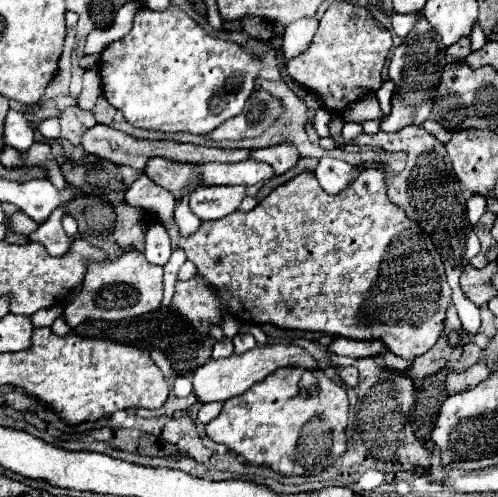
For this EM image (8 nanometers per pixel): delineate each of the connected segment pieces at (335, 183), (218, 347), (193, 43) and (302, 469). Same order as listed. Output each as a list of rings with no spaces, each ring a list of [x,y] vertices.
[[[322,157],[314,175],[318,177],[324,191],[338,193],[338,191],[344,191],[350,185],[350,181],[358,177],[358,169],[348,165],[346,161]]]
[[[226,339],[222,343],[216,343],[214,345],[214,351],[212,351],[212,359],[222,359],[222,357],[228,357],[234,353],[234,347],[232,347],[232,341]]]
[[[174,5],[164,11],[152,11],[146,7],[138,9],[132,31],[122,41],[112,43],[100,55],[100,77],[104,89],[102,95],[106,101],[120,109],[130,125],[166,133],[188,131],[206,135],[220,127],[226,119],[238,115],[254,91],[258,71],[260,61],[254,59],[246,49],[236,43],[206,35],[198,23],[194,23],[180,7]]]
[[[294,367],[280,368],[262,383],[252,385],[244,395],[224,403],[222,413],[206,425],[206,435],[214,443],[226,445],[232,453],[242,455],[250,465],[266,465],[280,475],[318,475],[346,451],[346,419],[348,397],[346,389],[332,379],[320,379],[320,371],[300,371]]]

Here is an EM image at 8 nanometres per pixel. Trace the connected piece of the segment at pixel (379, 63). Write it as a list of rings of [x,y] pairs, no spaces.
[[[338,1],[324,13],[312,47],[304,55],[292,59],[286,69],[296,83],[322,101],[324,109],[336,117],[342,117],[352,103],[380,89],[382,69],[390,49],[392,33],[380,21],[376,21],[366,7]]]

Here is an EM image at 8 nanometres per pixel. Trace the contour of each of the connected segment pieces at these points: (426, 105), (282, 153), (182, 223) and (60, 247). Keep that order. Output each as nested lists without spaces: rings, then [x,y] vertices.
[[[420,15],[418,23],[406,35],[404,43],[396,47],[394,57],[390,61],[388,75],[396,83],[396,91],[392,97],[392,111],[388,117],[382,119],[382,131],[394,133],[408,125],[422,125],[428,119],[444,65],[446,65],[446,47],[440,43],[440,35],[432,29],[428,19]]]
[[[282,143],[276,147],[266,147],[266,149],[256,149],[254,153],[250,153],[250,157],[254,161],[264,161],[268,163],[276,175],[286,173],[288,169],[292,169],[292,165],[296,165],[298,161],[298,151],[292,143]]]
[[[182,199],[174,209],[174,221],[180,227],[182,235],[190,235],[200,227],[200,221],[194,217],[194,213],[188,209],[188,201]]]
[[[56,207],[56,211],[52,211],[52,215],[34,231],[30,233],[30,241],[40,241],[46,251],[52,257],[62,257],[66,255],[74,243],[74,239],[70,239],[64,229],[62,229],[62,217],[66,215],[64,207]]]

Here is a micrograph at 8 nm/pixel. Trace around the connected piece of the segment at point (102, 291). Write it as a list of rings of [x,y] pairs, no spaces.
[[[128,251],[108,263],[88,263],[80,293],[64,309],[68,325],[76,327],[88,319],[120,321],[156,311],[162,301],[162,267],[152,265],[140,251]]]

